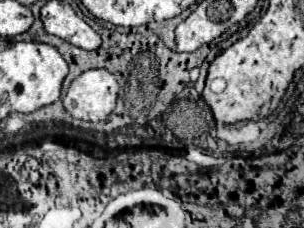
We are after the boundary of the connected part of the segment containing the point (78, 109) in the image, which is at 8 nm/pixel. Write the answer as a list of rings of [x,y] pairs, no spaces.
[[[89,69],[69,85],[63,105],[75,119],[97,123],[115,109],[117,91],[117,79],[107,69]]]

